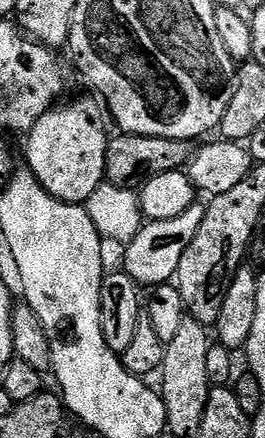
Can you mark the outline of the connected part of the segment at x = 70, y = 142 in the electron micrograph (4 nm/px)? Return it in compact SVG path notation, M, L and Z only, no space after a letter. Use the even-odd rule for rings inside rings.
M75 101L64 109L53 107L31 128L26 168L57 199L66 205L83 205L107 176L107 121L104 110L91 101Z

